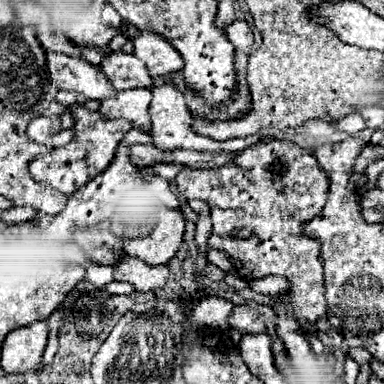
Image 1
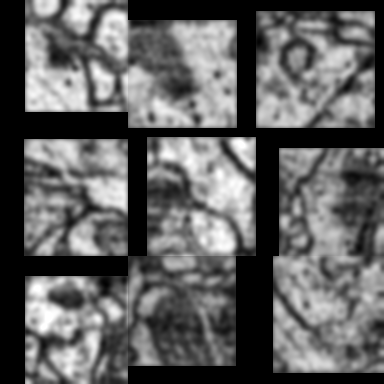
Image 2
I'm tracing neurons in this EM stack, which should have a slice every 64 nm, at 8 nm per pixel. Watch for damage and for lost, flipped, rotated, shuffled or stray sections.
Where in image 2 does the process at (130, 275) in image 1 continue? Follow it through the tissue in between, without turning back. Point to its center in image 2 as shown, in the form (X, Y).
(173, 262)

